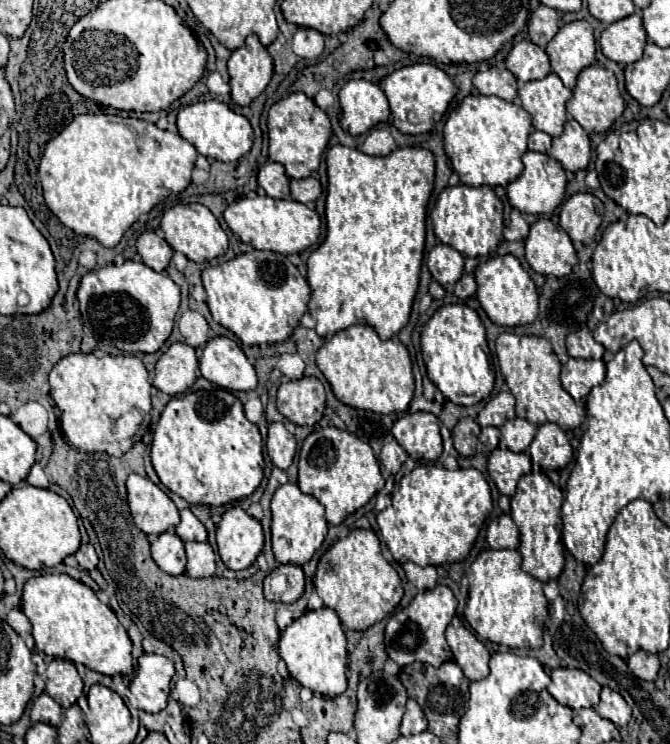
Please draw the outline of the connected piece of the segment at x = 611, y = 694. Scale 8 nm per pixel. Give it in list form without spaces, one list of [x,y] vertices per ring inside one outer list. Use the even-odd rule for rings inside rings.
[[[611,688],[601,690],[601,702],[595,706],[595,710],[615,726],[625,726],[631,720],[631,708],[623,700],[623,696]]]

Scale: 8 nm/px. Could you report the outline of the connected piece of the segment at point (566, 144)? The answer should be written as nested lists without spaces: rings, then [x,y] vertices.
[[[569,120],[565,124],[563,134],[553,138],[549,156],[559,160],[563,168],[571,172],[587,168],[591,160],[591,142],[589,142],[587,132],[575,120]]]

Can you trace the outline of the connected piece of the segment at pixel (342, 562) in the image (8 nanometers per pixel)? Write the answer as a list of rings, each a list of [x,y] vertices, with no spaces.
[[[361,528],[351,530],[345,538],[339,538],[327,552],[323,552],[317,564],[315,592],[319,594],[319,598],[323,600],[327,608],[333,608],[339,614],[341,624],[349,630],[367,630],[371,624],[381,622],[385,616],[389,616],[399,606],[403,598],[401,578],[397,570],[383,558],[377,534],[373,530],[361,530]]]

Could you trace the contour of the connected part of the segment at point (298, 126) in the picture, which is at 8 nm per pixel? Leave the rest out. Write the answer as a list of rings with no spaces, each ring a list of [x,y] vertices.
[[[303,92],[289,94],[269,108],[269,158],[285,166],[289,178],[307,178],[321,164],[321,156],[331,136],[329,116]]]

